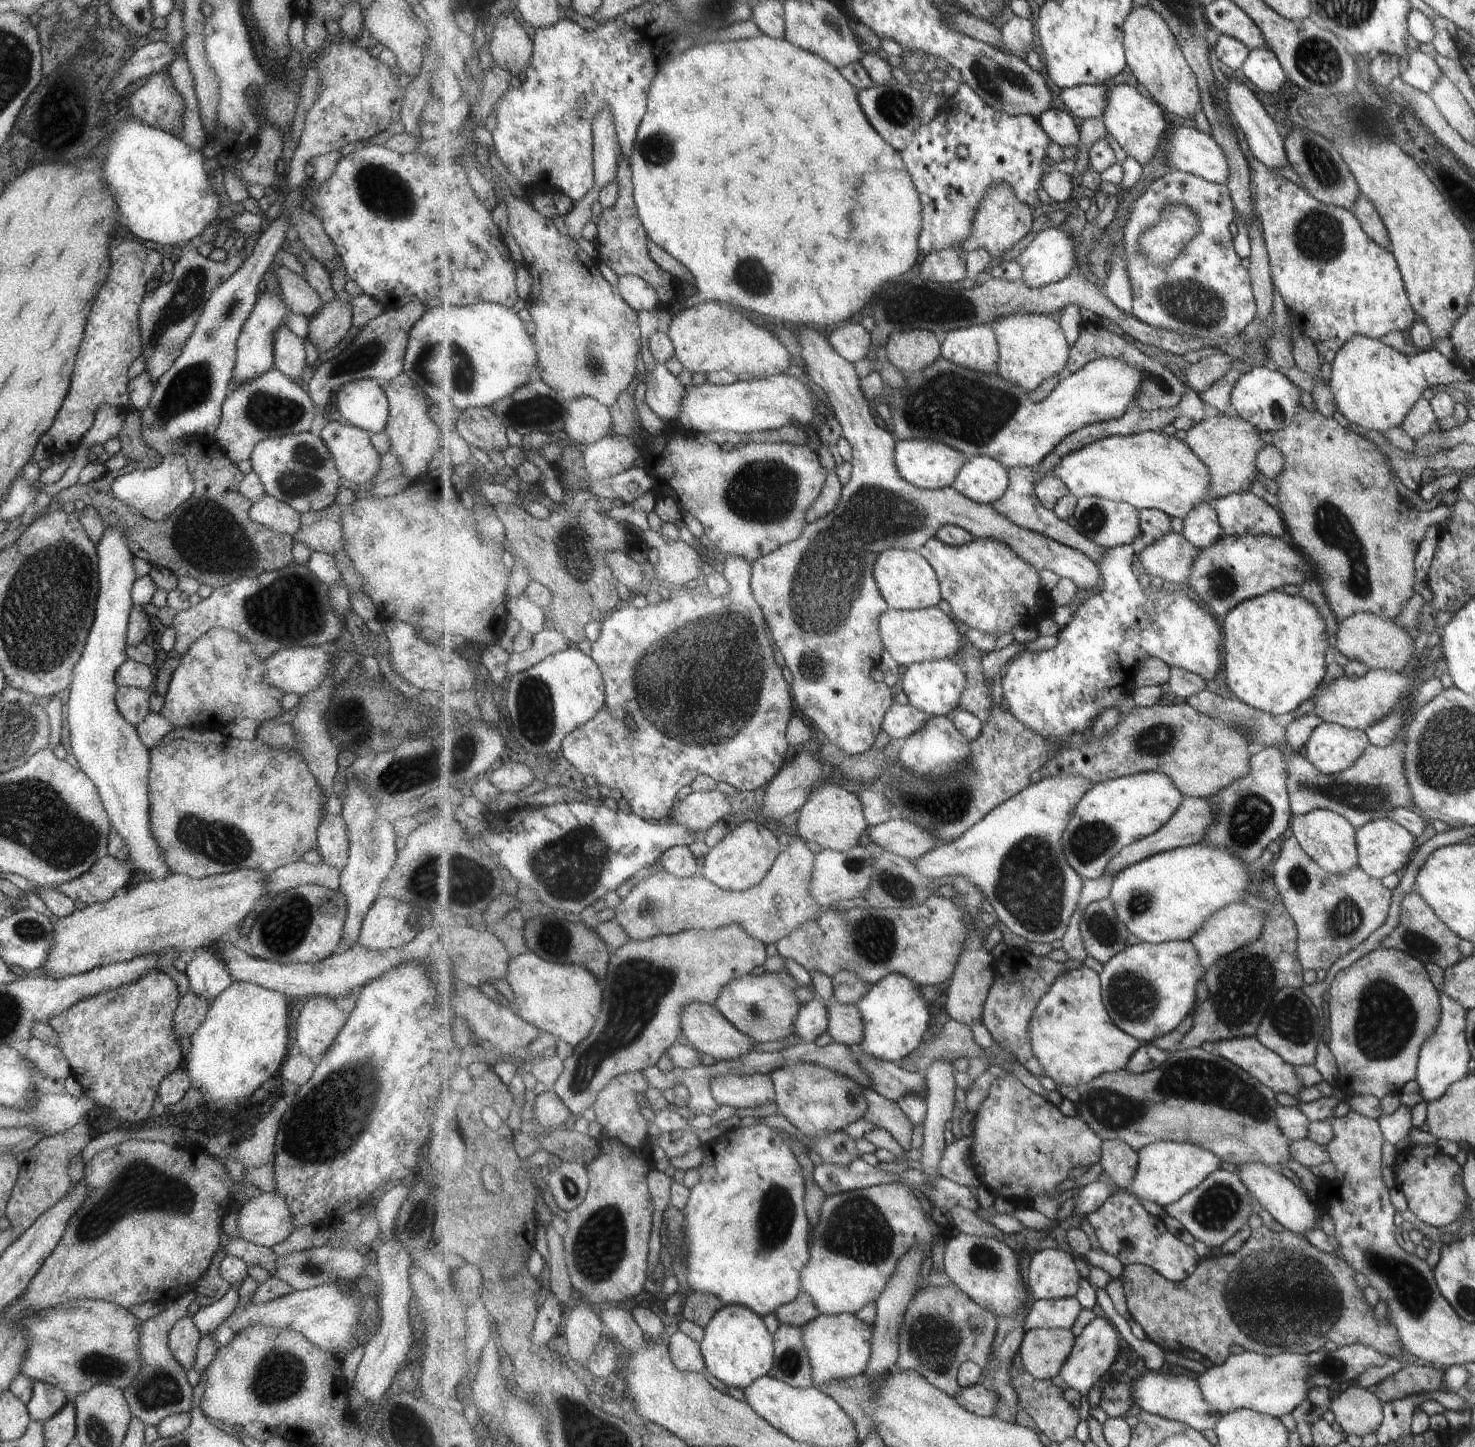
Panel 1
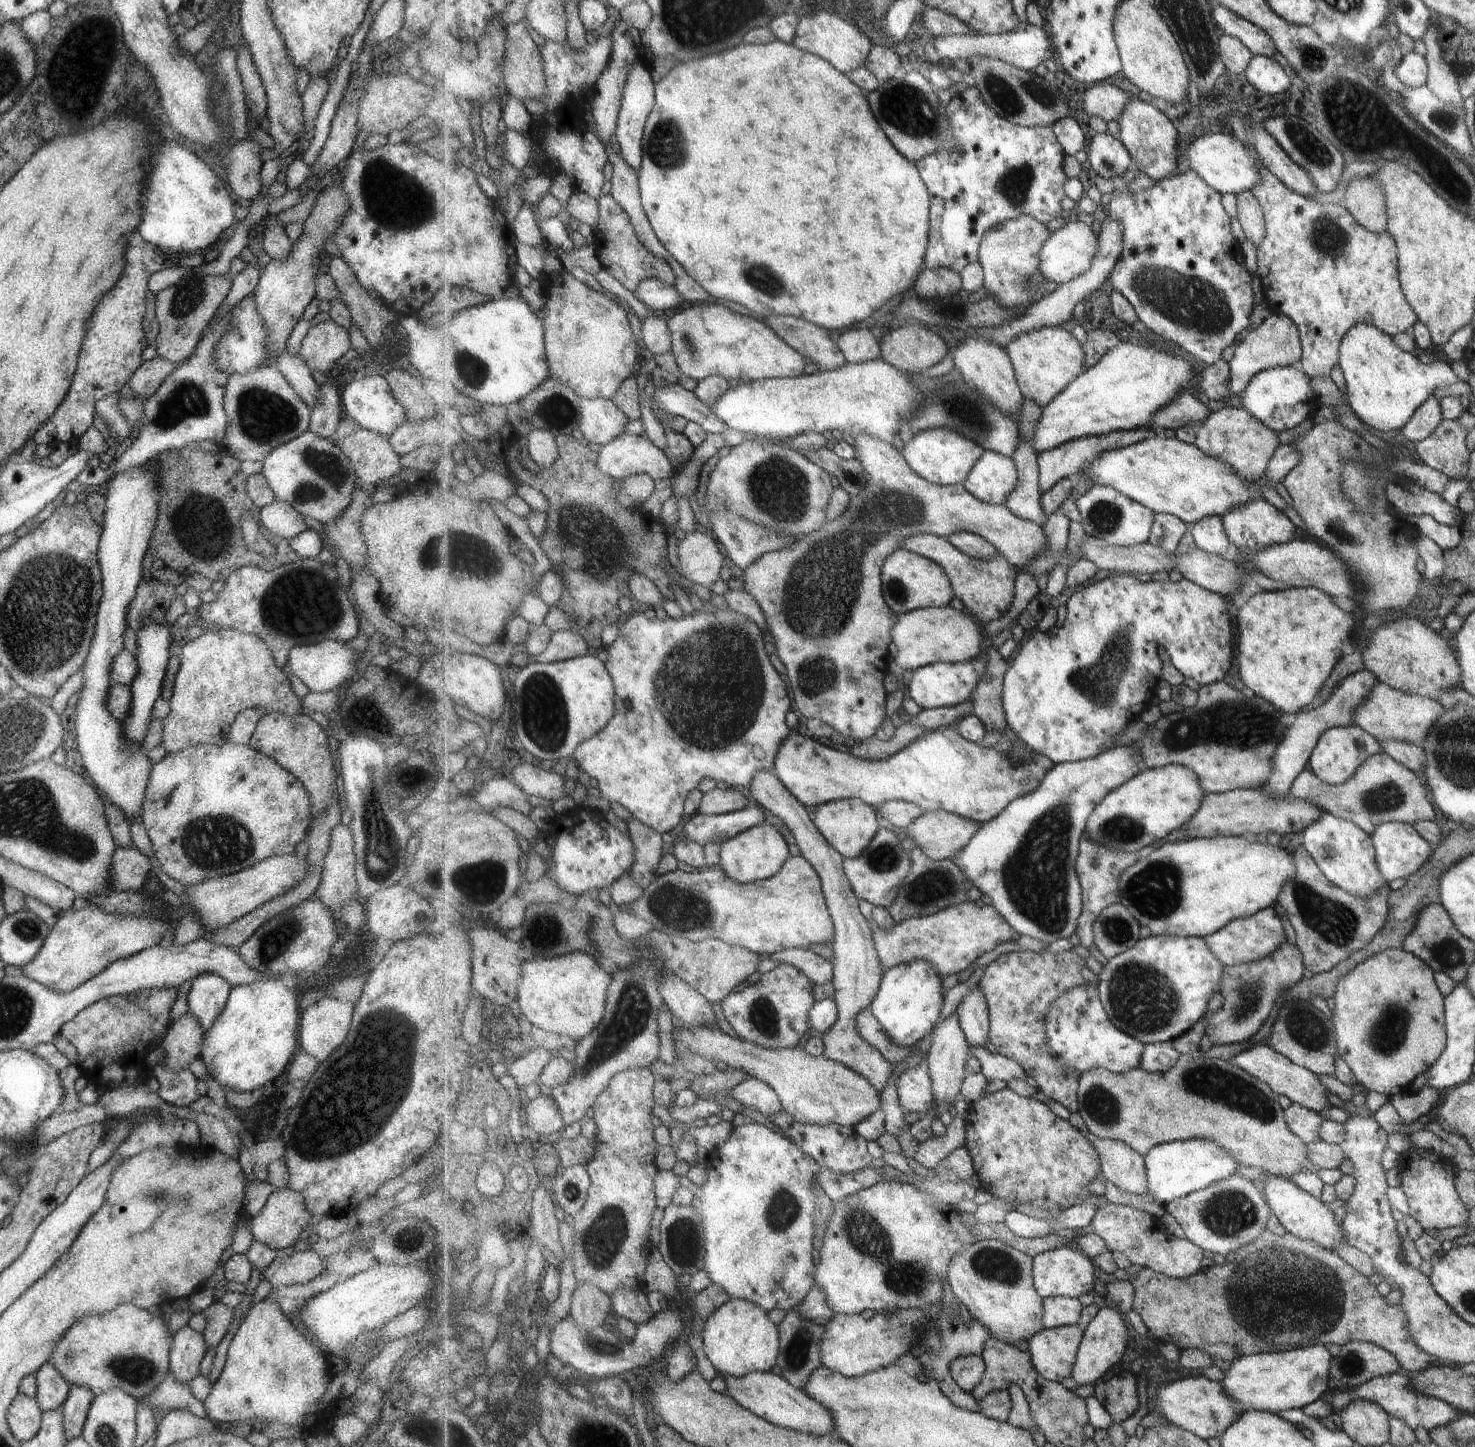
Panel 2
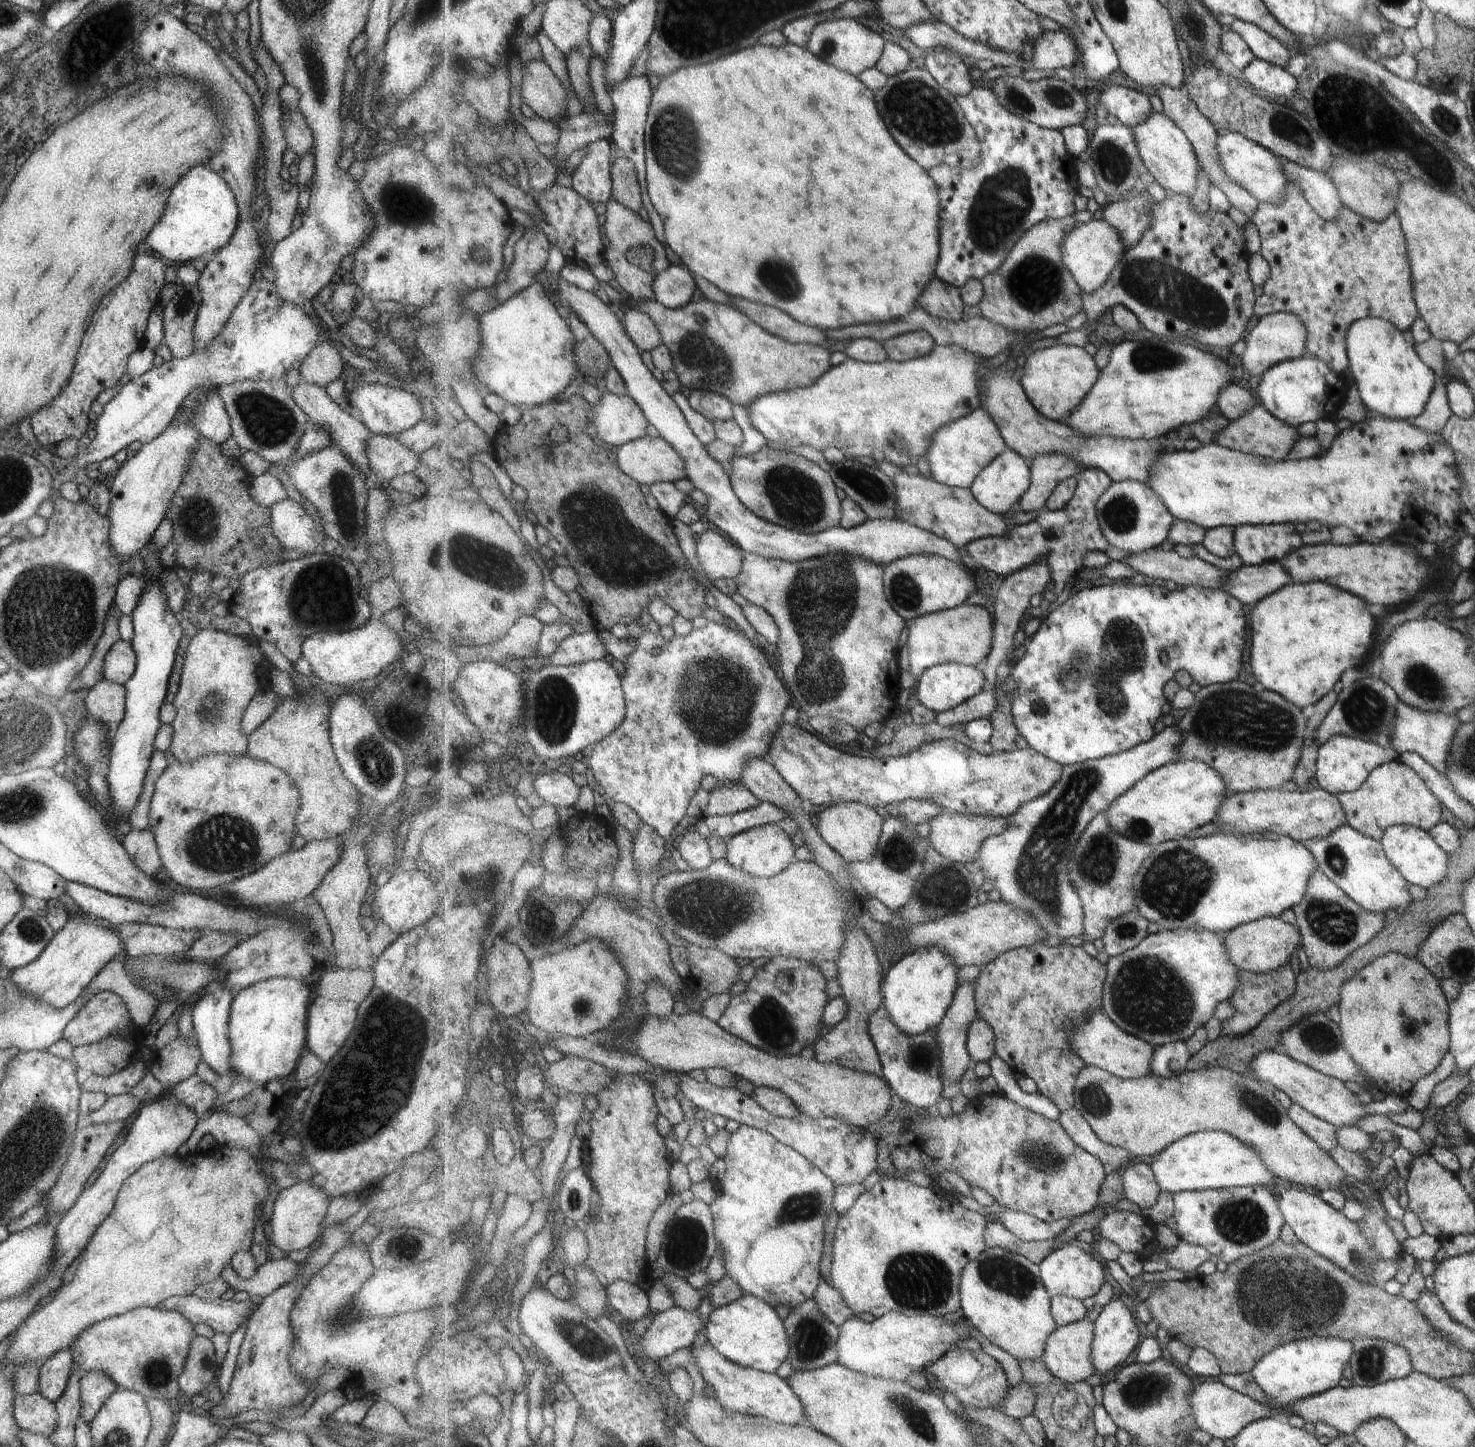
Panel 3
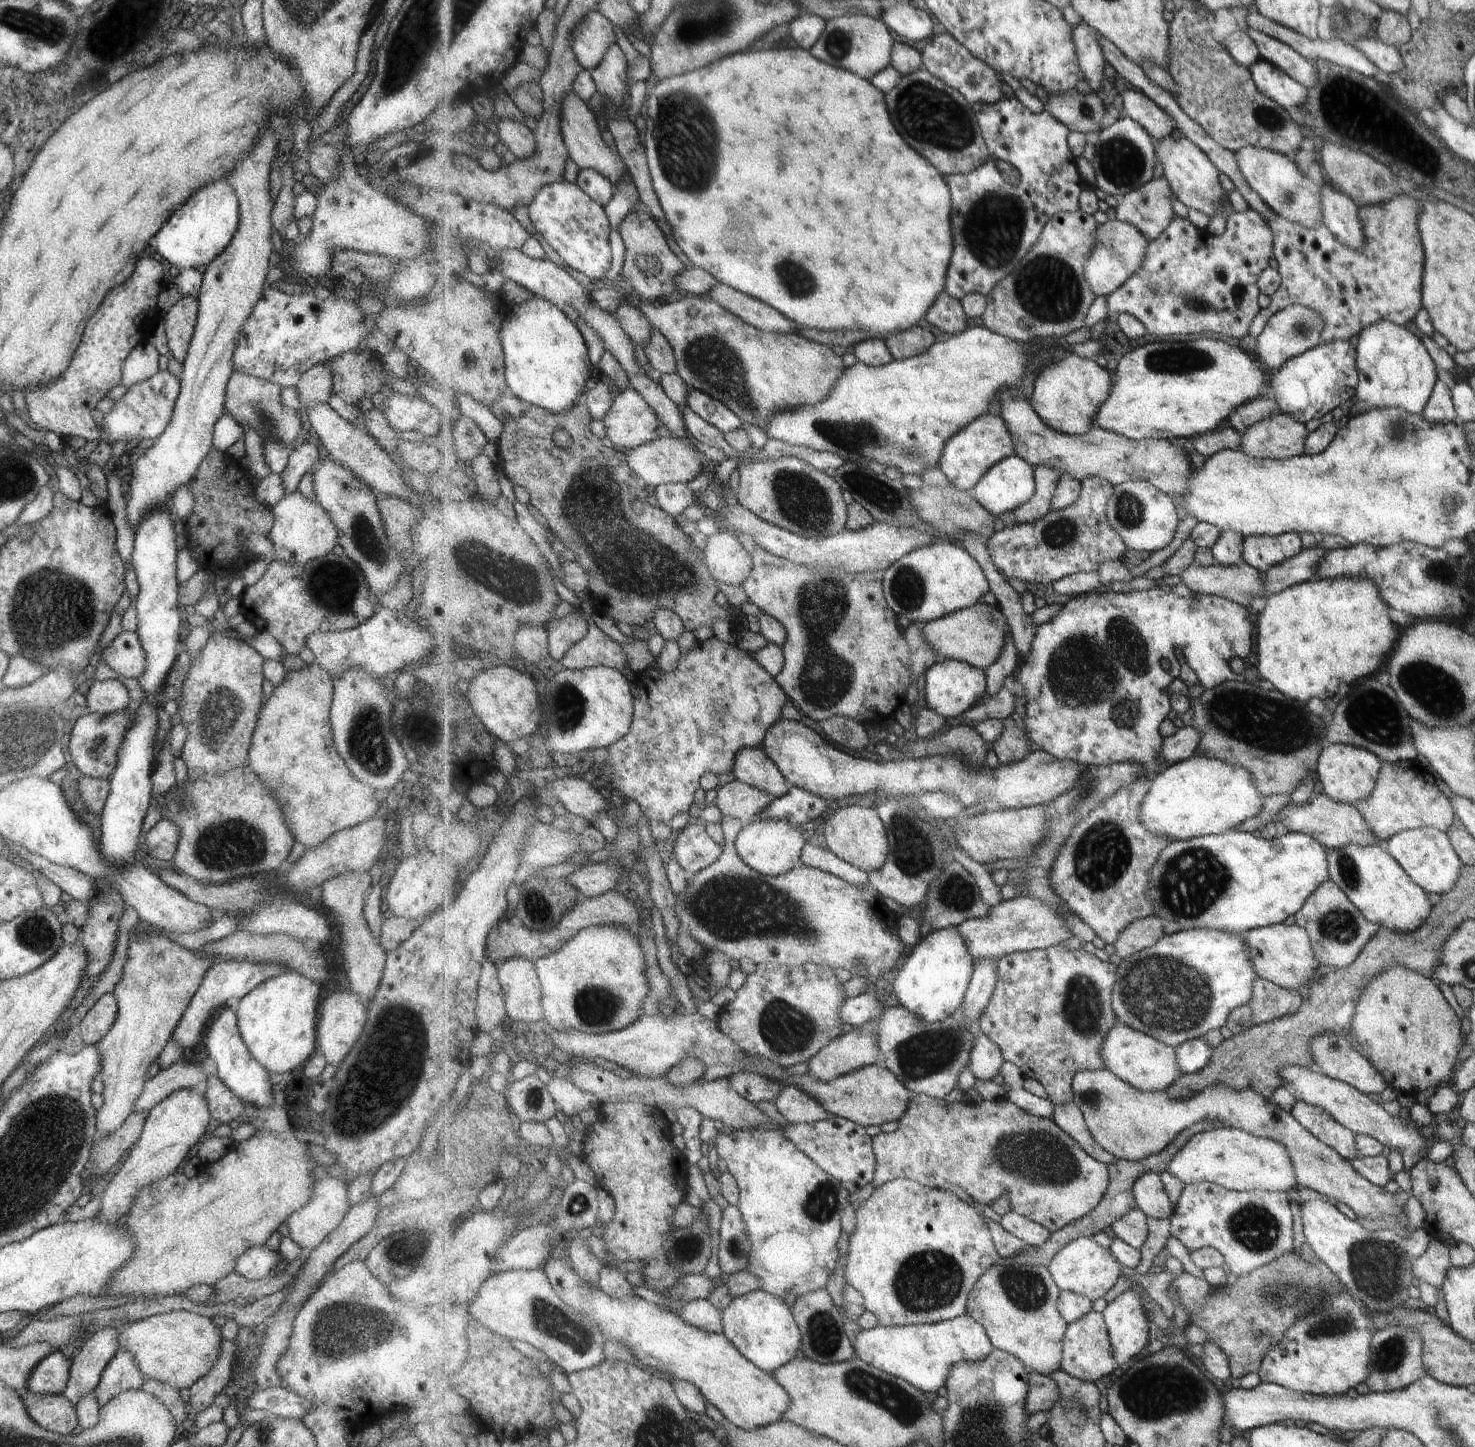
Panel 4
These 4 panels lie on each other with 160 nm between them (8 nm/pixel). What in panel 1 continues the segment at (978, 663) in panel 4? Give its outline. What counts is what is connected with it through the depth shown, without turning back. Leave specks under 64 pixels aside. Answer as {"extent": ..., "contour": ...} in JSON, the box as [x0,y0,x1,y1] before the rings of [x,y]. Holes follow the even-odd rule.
{"extent":[880,607,962,668],"contour":[[[938,607],[910,611],[889,608],[880,616],[880,635],[892,658],[907,668],[915,663],[953,659],[962,646],[962,635],[951,617]]]}

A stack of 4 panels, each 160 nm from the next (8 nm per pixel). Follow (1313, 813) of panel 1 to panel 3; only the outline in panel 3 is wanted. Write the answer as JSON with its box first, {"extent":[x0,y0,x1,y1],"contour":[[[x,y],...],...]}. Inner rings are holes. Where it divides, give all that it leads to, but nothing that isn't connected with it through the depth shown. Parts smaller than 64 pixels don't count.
{"extent":[1302,825,1412,914],"contour":[[[1349,825],[1336,828],[1326,839],[1302,843],[1311,851],[1318,869],[1366,911],[1383,914],[1389,909],[1406,909],[1412,900],[1405,889],[1405,881],[1387,860],[1381,843],[1359,834]]]}

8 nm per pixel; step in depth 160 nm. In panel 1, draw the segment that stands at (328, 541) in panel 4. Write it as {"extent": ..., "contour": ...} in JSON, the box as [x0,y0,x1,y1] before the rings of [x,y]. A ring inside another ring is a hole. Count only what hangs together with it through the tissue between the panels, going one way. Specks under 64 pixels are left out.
{"extent":[247,494,300,536],"contour":[[[267,494],[252,503],[247,516],[273,532],[291,536],[300,525],[300,514],[296,509]]]}

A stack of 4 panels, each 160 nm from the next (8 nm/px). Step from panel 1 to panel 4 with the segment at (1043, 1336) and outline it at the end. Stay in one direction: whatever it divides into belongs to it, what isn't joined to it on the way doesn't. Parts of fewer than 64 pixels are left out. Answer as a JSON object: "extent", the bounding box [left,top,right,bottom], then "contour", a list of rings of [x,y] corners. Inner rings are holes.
{"extent":[1062,1311,1117,1382],"contour":[[[1091,1311],[1087,1316],[1068,1324],[1068,1329],[1063,1339],[1062,1368],[1075,1378],[1097,1382],[1117,1370],[1117,1361],[1112,1351],[1110,1332],[1102,1313]]]}

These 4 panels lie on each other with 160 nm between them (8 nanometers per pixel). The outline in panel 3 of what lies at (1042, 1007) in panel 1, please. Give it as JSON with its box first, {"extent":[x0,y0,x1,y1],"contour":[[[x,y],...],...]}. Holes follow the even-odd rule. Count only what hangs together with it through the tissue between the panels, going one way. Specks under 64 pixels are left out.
{"extent":[1072,1010,1154,1080],"contour":[[[1102,1010],[1080,1025],[1079,1029],[1072,1031],[1072,1039],[1079,1056],[1088,1065],[1098,1066],[1119,1078],[1137,1080],[1154,1073],[1154,1045],[1119,1028]]]}

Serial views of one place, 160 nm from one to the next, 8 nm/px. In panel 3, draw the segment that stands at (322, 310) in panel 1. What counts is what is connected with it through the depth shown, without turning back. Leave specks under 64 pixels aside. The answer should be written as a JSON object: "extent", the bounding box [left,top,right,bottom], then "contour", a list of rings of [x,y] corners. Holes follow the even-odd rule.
{"extent":[298,338,343,390],"contour":[[[325,338],[312,348],[312,351],[302,360],[298,370],[299,380],[324,390],[329,382],[339,378],[343,370],[343,361],[338,349],[333,347],[329,338]]]}

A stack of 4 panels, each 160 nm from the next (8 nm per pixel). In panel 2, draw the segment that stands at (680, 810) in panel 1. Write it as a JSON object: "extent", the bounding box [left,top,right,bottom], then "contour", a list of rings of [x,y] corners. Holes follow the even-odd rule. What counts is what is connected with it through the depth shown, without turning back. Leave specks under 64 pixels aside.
{"extent":[696,785,749,816],"contour":[[[719,785],[716,789],[704,793],[696,813],[719,816],[734,813],[749,807],[749,800],[731,786]]]}

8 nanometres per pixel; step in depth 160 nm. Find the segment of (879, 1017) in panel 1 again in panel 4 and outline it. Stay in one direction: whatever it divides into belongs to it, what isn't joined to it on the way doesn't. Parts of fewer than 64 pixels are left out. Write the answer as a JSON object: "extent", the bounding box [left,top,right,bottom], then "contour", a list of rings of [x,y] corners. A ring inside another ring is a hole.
{"extent":[892,927,976,1023],"contour":[[[957,927],[932,930],[913,948],[892,984],[894,996],[924,1023],[936,1023],[956,1016],[966,999],[976,962],[967,941]]]}

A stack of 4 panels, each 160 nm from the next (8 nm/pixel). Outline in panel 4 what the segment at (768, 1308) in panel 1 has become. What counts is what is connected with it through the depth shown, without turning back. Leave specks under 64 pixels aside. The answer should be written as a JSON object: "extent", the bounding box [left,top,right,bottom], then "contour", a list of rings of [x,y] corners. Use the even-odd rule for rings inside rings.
{"extent":[713,1129,852,1299],"contour":[[[779,1129],[733,1130],[713,1143],[739,1185],[738,1207],[753,1243],[749,1270],[764,1280],[762,1290],[783,1299],[789,1290],[799,1298],[827,1287],[841,1256],[837,1242],[852,1194]]]}

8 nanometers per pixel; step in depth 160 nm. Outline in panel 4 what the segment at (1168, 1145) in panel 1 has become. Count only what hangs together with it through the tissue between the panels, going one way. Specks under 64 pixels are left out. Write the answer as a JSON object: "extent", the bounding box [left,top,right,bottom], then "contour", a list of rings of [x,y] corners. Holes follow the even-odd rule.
{"extent":[1169,1126,1297,1192],"contour":[[[1225,1126],[1192,1136],[1170,1162],[1169,1172],[1187,1185],[1209,1181],[1241,1192],[1285,1192],[1297,1186],[1294,1164],[1283,1144]]]}

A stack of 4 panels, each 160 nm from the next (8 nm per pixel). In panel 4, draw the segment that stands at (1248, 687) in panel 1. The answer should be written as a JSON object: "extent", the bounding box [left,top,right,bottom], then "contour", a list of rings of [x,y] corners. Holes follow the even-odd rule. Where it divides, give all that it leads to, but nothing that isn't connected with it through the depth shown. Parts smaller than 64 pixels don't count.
{"extent":[1256,577,1398,704],"contour":[[[1339,577],[1336,579],[1313,579],[1298,585],[1293,585],[1281,590],[1281,592],[1270,594],[1266,597],[1265,606],[1263,610],[1257,614],[1256,627],[1258,628],[1258,647],[1257,647],[1257,668],[1259,676],[1263,680],[1267,680],[1269,684],[1273,684],[1273,688],[1277,692],[1283,692],[1285,697],[1291,698],[1293,701],[1299,701],[1305,704],[1309,698],[1319,698],[1319,700],[1325,700],[1325,698],[1331,698],[1336,690],[1337,685],[1341,682],[1349,684],[1353,682],[1355,678],[1363,677],[1374,677],[1378,671],[1384,668],[1381,665],[1383,658],[1391,653],[1393,646],[1397,640],[1398,627],[1390,621],[1388,617],[1387,605],[1380,600],[1380,596],[1373,586],[1371,581],[1365,578],[1343,578]]]}

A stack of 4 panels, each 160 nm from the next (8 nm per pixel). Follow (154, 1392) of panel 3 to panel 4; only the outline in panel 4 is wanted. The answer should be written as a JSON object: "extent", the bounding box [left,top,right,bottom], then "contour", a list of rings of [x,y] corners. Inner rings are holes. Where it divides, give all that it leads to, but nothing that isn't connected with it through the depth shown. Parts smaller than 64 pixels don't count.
{"extent":[118,1310,223,1390],"contour":[[[186,1310],[150,1315],[121,1327],[118,1349],[129,1351],[145,1380],[170,1384],[177,1390],[190,1387],[216,1363],[223,1340],[211,1318]]]}

